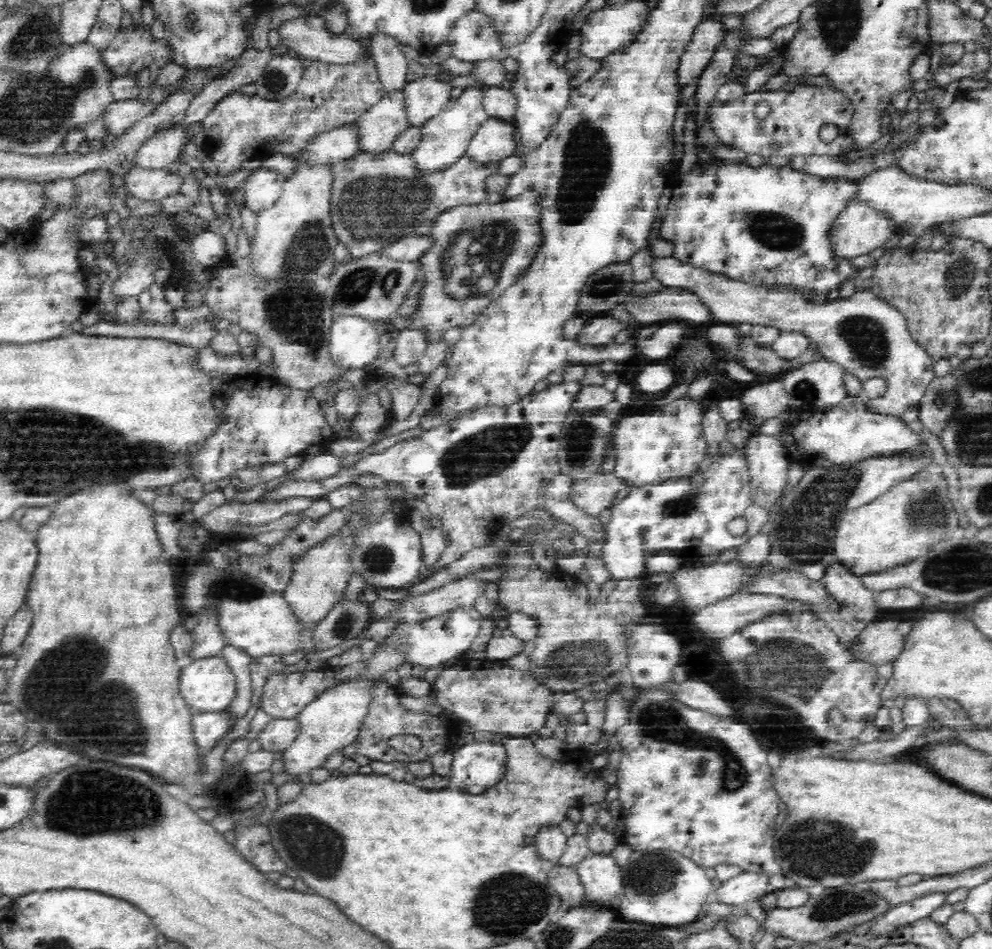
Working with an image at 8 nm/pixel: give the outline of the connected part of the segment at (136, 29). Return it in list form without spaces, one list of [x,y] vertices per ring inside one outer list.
[[[138,23],[126,32],[119,30],[108,48],[103,50],[103,56],[116,75],[126,74],[128,70],[145,72],[147,64],[153,60],[159,66],[169,62],[166,59],[166,44],[164,40],[160,42],[157,44]]]

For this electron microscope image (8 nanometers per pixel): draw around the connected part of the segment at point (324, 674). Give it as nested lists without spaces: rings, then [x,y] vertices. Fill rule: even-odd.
[[[326,666],[304,672],[270,674],[262,686],[261,708],[274,719],[296,717],[298,710],[314,700],[322,689],[339,682],[335,672]]]

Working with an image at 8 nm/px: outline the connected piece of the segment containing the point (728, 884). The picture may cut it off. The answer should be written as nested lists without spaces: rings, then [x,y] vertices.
[[[743,871],[722,881],[710,895],[710,901],[726,906],[746,906],[767,894],[768,878],[762,874]]]

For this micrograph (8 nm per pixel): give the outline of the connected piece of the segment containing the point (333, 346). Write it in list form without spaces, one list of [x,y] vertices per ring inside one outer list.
[[[352,312],[332,313],[327,345],[334,364],[360,368],[380,352],[379,334],[373,321]]]

